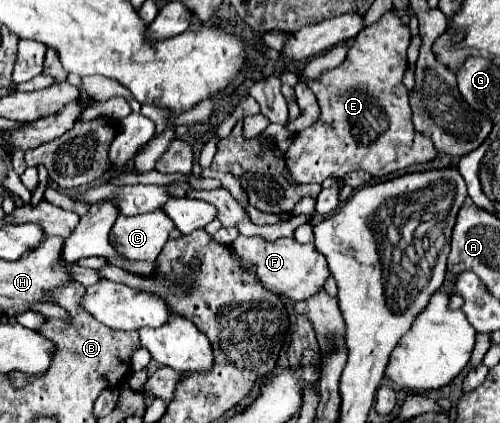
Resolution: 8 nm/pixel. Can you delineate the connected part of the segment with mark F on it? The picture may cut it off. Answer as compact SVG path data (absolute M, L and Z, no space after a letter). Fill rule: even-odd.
M238 235L230 245L230 253L238 257L240 267L248 269L250 273L256 275L256 279L268 289L270 293L294 299L294 301L304 301L312 297L318 289L324 287L324 281L330 275L326 259L316 251L312 243L296 243L294 239L276 239L276 241L266 241L264 237L244 237Z

